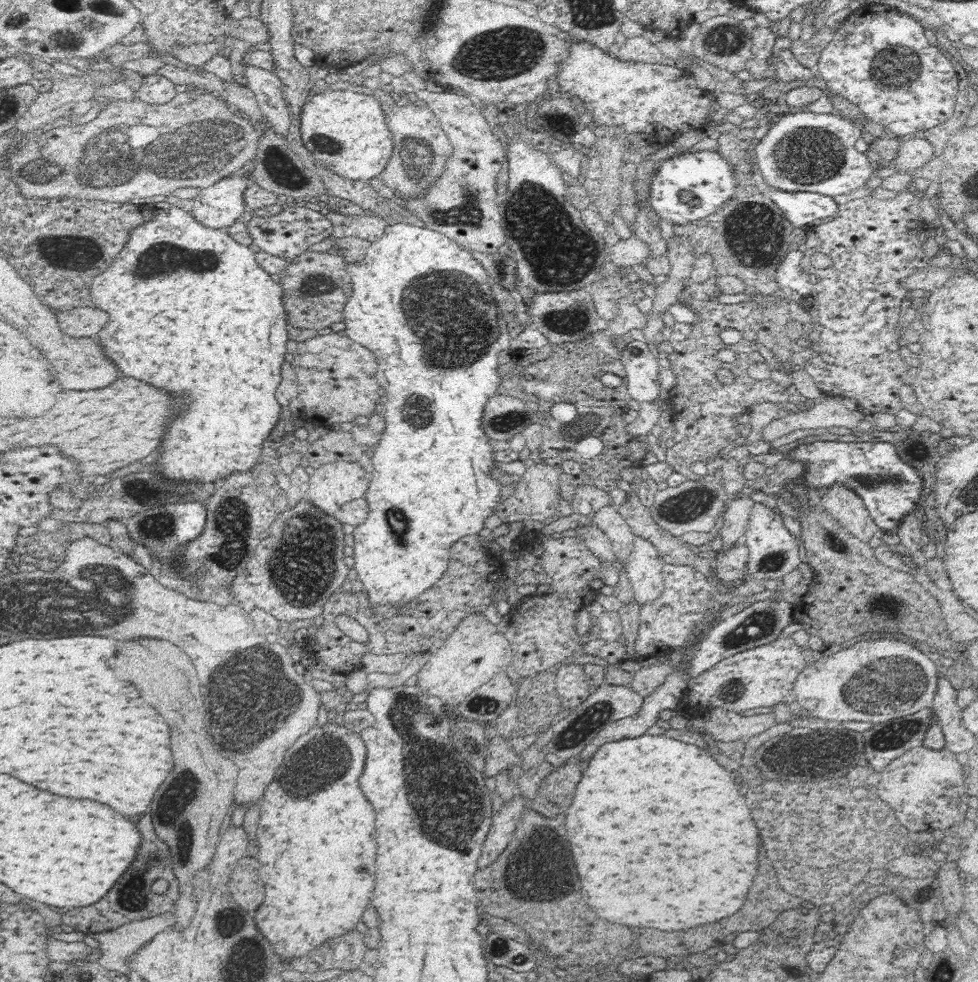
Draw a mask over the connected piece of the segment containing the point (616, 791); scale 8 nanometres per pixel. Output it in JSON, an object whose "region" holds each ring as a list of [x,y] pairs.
{"region":[[[666,734],[655,736],[646,735],[630,738],[630,740],[618,740],[604,744],[594,758],[590,760],[582,780],[576,786],[576,796],[572,806],[566,814],[566,832],[574,854],[574,864],[578,868],[580,880],[582,880],[582,894],[586,898],[586,904],[604,920],[624,924],[624,926],[640,926],[640,928],[656,928],[664,932],[676,932],[676,930],[688,930],[700,924],[710,924],[720,918],[726,918],[738,908],[744,906],[748,888],[752,886],[752,880],[756,876],[758,868],[758,832],[752,816],[748,816],[748,808],[744,808],[744,796],[740,796],[732,776],[728,770],[724,770],[708,752],[702,748],[696,748],[692,744],[684,744],[678,740],[667,737]]]}

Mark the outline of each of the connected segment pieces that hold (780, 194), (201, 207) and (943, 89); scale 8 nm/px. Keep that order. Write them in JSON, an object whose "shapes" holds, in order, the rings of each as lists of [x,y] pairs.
{"shapes":[[[[770,189],[768,196],[792,222],[793,228],[823,221],[840,209],[831,196],[814,192]]],[[[242,170],[224,177],[197,194],[191,213],[204,226],[226,230],[248,210],[243,196],[251,183],[253,178]]],[[[886,2],[865,5],[853,11],[834,34],[834,40],[821,52],[814,71],[826,80],[829,90],[854,102],[866,118],[889,128],[898,136],[906,136],[920,130],[930,130],[954,114],[959,73],[945,53],[930,44],[924,35],[926,25],[898,14],[900,11],[889,7]]]]}

